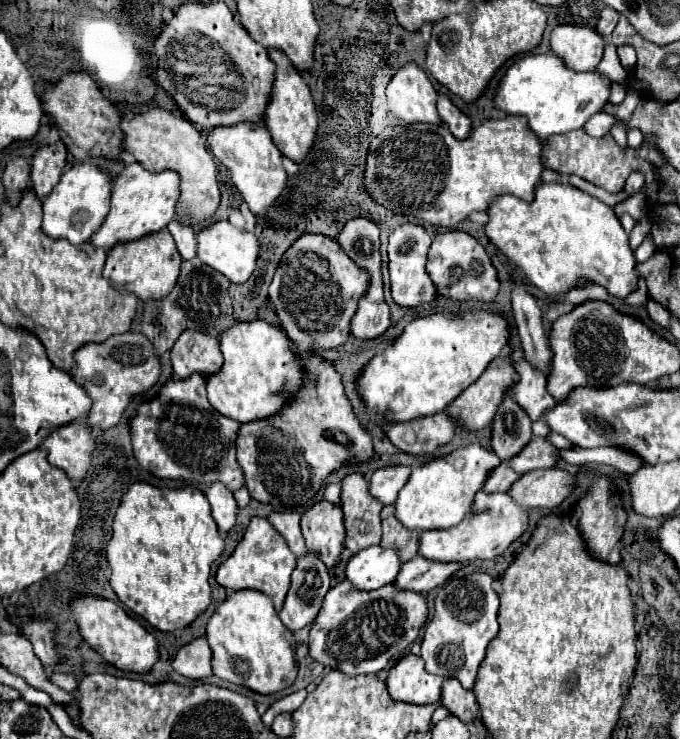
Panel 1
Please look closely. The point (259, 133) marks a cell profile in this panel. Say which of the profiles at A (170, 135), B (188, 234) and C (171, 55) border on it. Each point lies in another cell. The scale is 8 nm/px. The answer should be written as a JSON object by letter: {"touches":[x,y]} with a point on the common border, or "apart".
{"A":{"touches":[208,148]},"B":"apart","C":{"touches":[231,125]}}

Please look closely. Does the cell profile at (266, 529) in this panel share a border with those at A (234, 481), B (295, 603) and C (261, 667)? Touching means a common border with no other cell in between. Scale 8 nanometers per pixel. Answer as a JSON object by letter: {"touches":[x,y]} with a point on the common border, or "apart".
{"A":"apart","B":{"touches":[289,585]},"C":{"touches":[260,593]}}

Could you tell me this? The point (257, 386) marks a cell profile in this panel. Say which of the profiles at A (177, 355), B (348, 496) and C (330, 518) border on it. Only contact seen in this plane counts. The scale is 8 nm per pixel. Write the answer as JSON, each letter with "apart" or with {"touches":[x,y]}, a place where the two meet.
{"A":{"touches":[222,359]},"B":"apart","C":"apart"}

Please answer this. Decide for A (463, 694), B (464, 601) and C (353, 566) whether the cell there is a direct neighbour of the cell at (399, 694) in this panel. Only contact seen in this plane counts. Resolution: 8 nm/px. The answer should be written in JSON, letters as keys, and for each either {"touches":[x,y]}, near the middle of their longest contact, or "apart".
{"A":{"touches":[441,689]},"B":{"touches":[428,670]},"C":"apart"}

